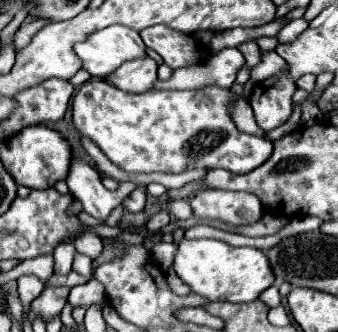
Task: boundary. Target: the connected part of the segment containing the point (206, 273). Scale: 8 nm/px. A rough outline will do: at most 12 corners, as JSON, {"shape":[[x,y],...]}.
{"shape":[[200,238],[174,272],[208,300],[252,302],[274,284],[262,250]]}

